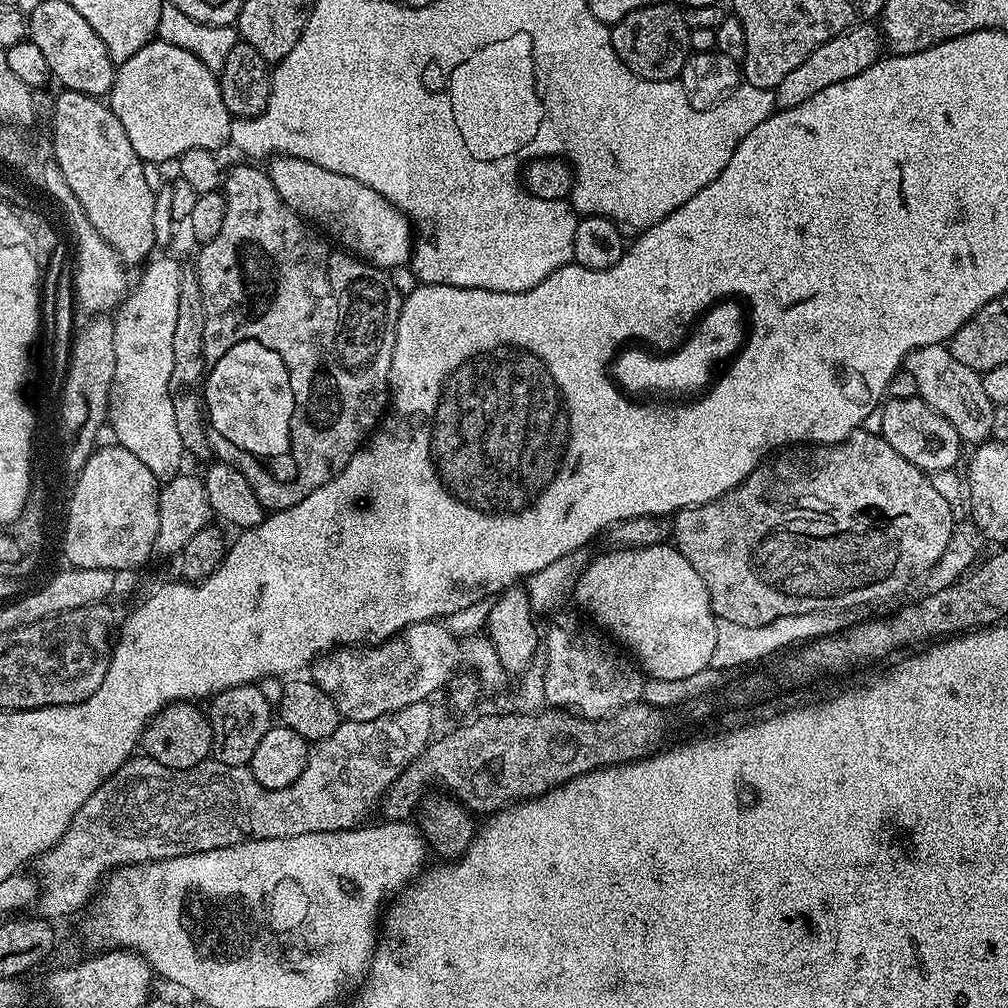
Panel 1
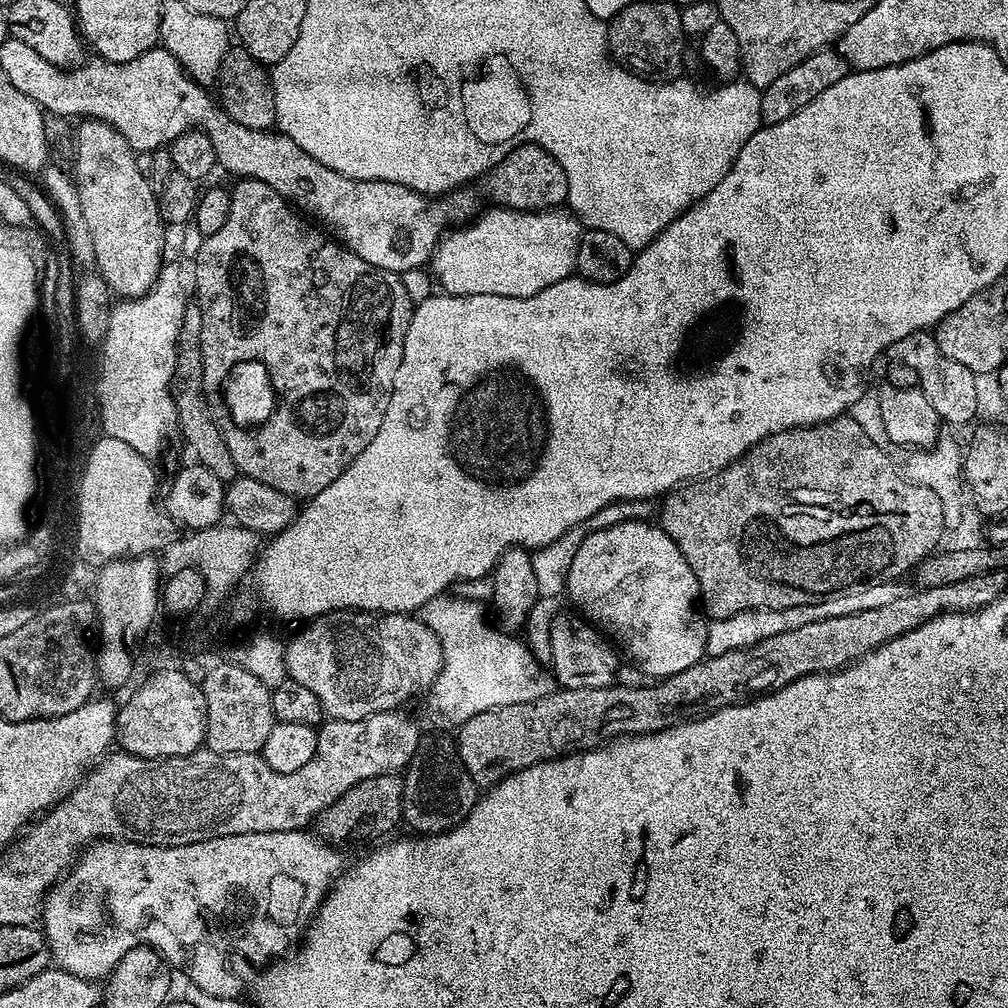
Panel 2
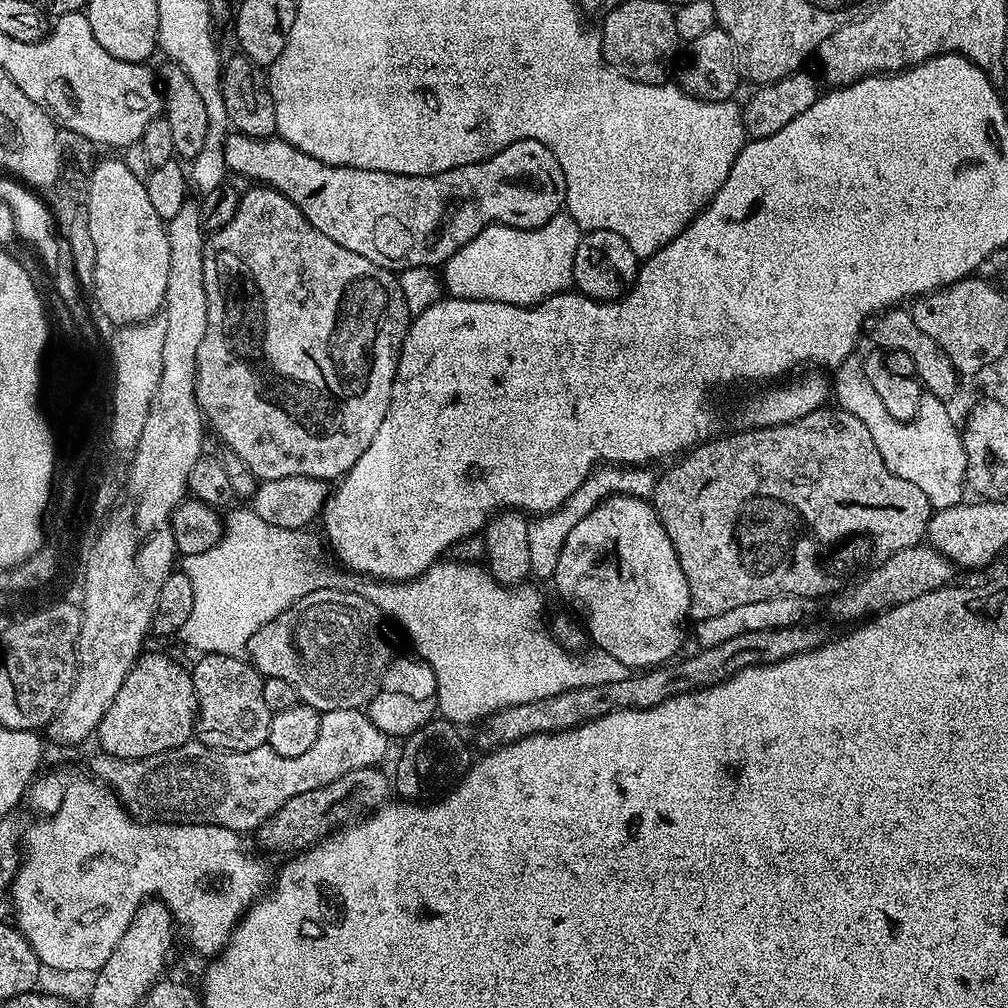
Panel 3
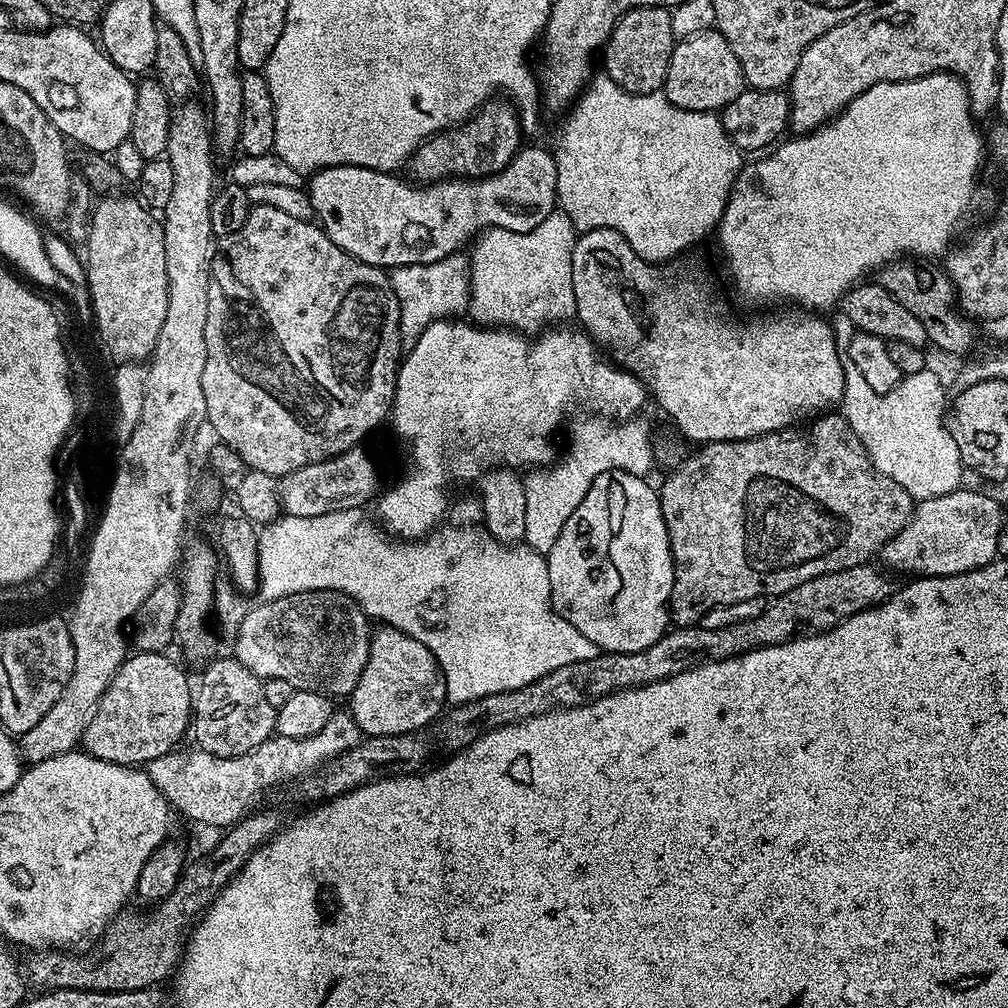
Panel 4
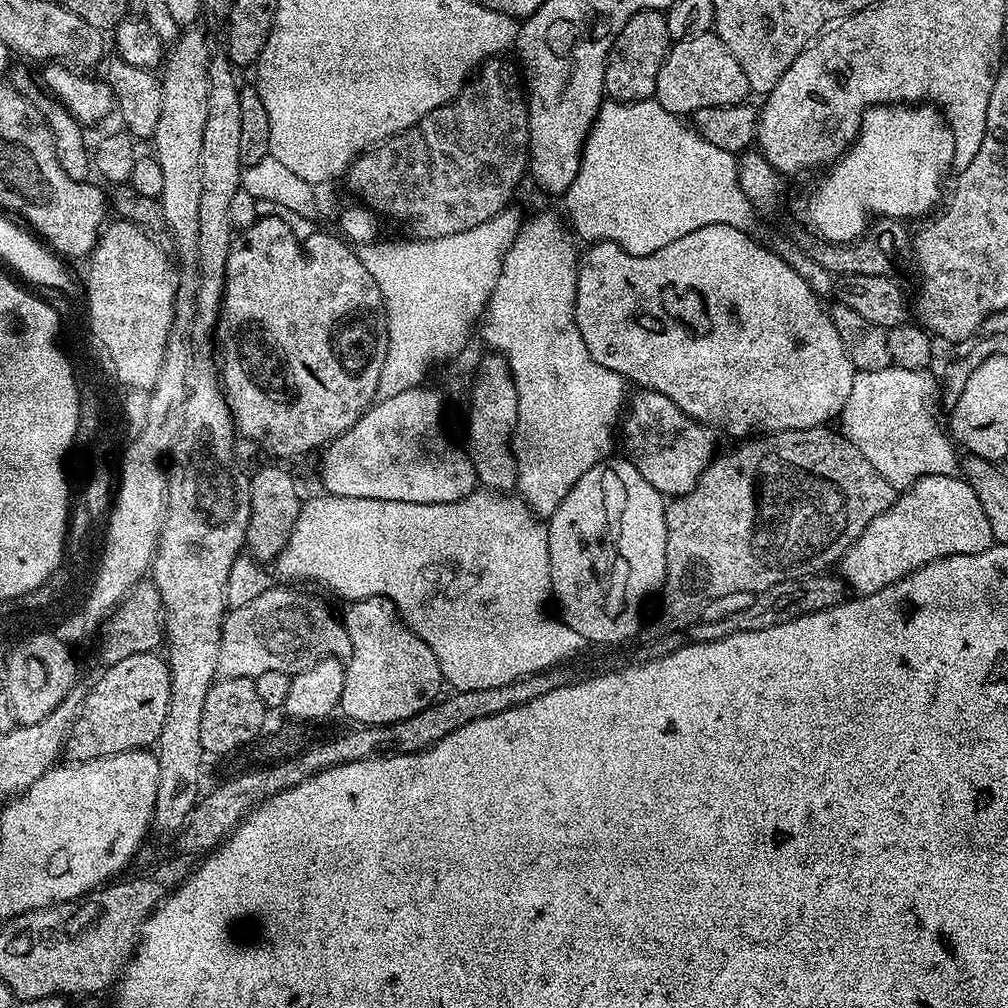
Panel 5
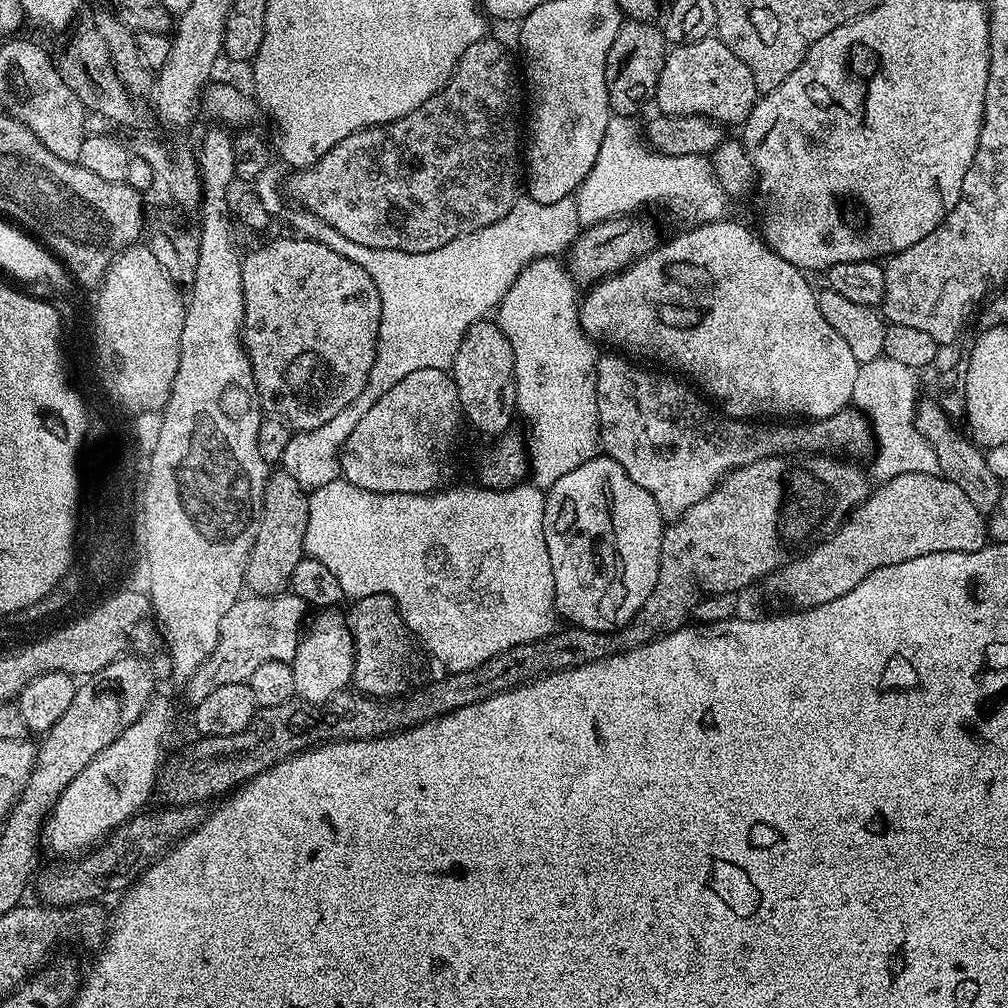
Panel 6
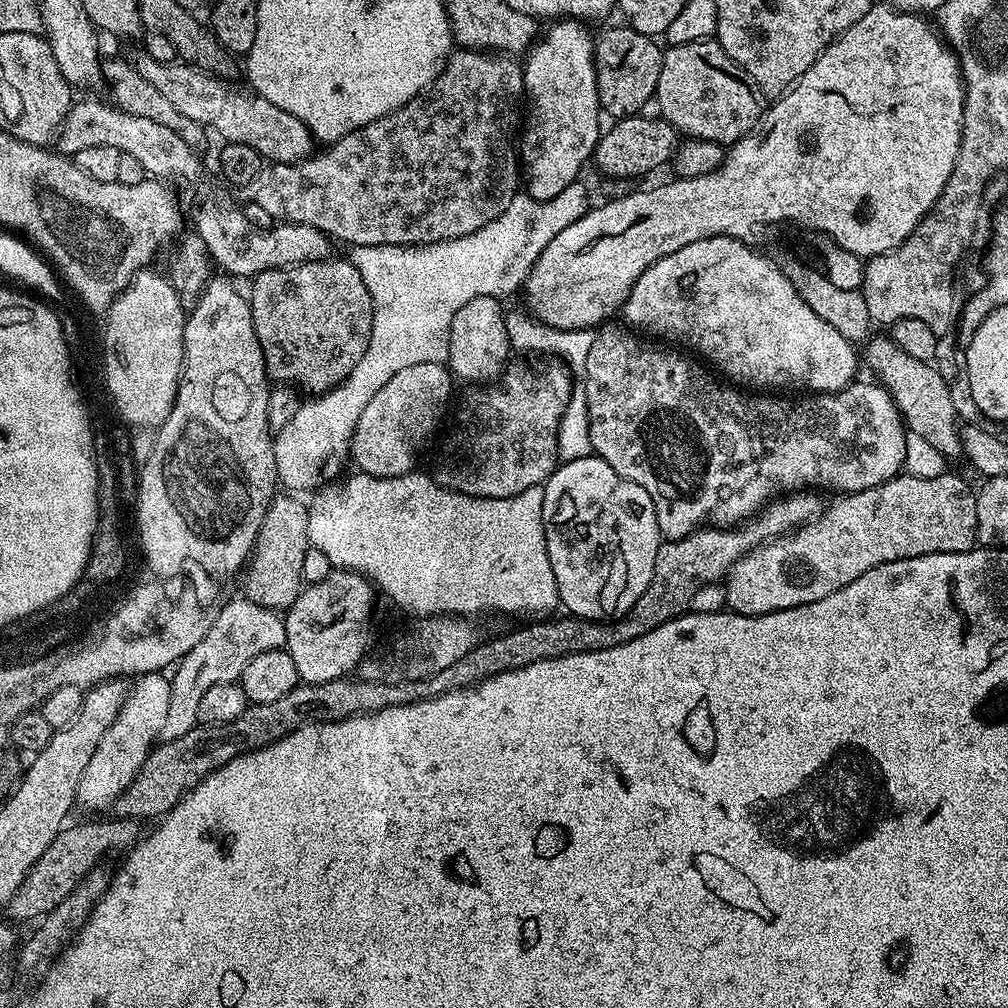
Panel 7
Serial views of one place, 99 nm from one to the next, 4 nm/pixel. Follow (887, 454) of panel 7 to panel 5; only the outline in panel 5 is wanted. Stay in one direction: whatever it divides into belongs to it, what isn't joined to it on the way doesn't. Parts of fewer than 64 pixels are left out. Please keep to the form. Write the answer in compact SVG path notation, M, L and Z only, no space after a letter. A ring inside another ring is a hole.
M647 390L637 391L637 396L631 397L626 411L622 416L622 436L624 432L624 452L623 455L658 490L665 498L675 498L684 496L698 482L698 478L708 469L714 457L717 455L716 440L713 429L706 424L699 424L694 418L690 418L679 408L666 394L649 392Z

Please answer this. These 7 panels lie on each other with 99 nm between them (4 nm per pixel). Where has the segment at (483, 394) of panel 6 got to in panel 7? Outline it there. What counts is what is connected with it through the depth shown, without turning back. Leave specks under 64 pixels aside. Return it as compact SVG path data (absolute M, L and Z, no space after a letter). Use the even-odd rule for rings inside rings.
M483 296L462 306L450 322L447 367L457 381L465 380L468 386L488 386L499 381L509 367L508 331L506 330L506 308L494 296Z

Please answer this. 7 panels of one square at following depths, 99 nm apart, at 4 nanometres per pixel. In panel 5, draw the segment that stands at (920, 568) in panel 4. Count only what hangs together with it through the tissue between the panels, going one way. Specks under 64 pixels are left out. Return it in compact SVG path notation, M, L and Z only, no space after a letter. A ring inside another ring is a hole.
M956 474L923 476L897 495L890 510L878 514L878 518L874 518L874 522L870 522L870 526L862 530L860 537L848 547L846 554L838 562L838 572L845 585L851 591L853 588L853 593L869 596L930 562L958 554L978 554L991 548L993 543L986 510L982 510L982 502L978 502L978 494L974 494L967 480Z

